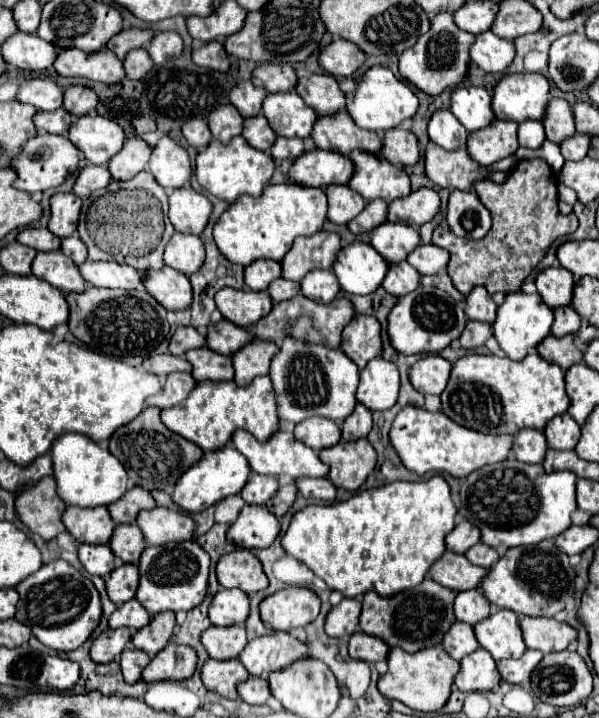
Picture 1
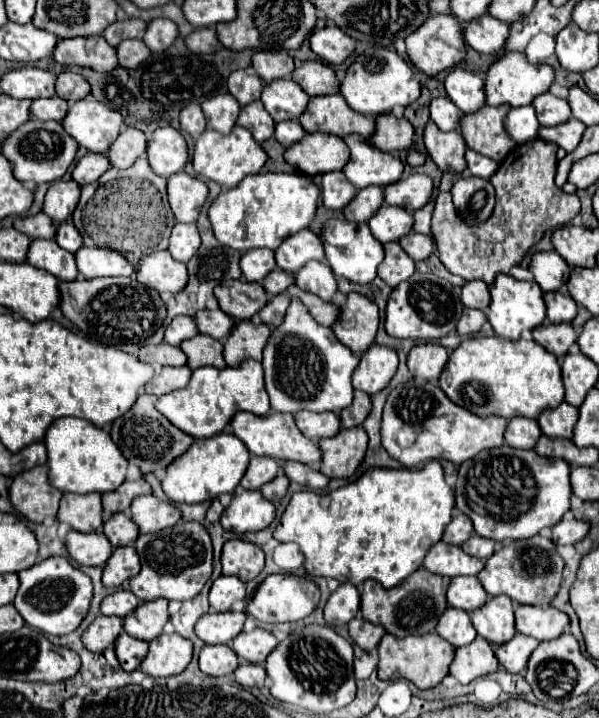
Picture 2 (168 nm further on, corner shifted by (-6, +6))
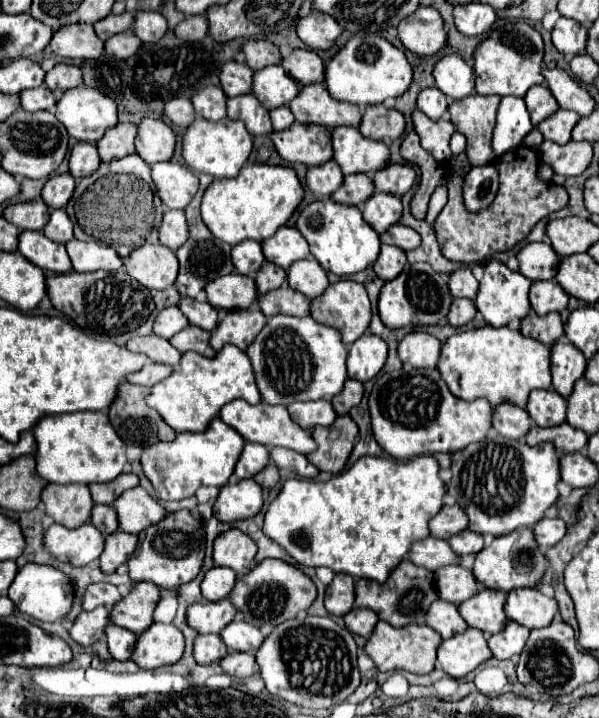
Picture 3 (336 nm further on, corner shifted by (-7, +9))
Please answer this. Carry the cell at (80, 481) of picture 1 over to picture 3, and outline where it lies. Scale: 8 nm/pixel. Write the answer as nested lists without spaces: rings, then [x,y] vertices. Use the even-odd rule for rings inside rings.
[[[70,412],[44,416],[32,430],[36,436],[36,470],[54,484],[94,484],[108,482],[122,474],[126,446],[116,436],[106,412]]]

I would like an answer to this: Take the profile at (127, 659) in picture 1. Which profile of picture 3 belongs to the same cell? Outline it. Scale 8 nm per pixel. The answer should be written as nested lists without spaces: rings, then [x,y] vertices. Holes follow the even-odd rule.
[[[110,624],[106,628],[106,640],[108,640],[108,650],[114,660],[130,660],[134,646],[136,646],[136,634],[120,628],[116,624]]]

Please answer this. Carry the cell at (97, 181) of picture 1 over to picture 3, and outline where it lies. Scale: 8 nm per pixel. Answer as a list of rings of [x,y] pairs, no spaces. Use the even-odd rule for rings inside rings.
[[[76,144],[72,148],[72,154],[70,154],[70,174],[76,180],[96,172],[100,164],[102,164],[102,160],[100,160],[100,154],[96,152],[96,146],[92,146],[92,144]]]

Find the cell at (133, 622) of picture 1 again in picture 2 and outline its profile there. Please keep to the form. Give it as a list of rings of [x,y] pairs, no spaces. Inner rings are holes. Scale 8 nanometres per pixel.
[[[119,589],[113,595],[107,595],[101,601],[101,613],[103,615],[117,615],[117,617],[127,617],[135,607],[139,605],[137,597],[129,589]]]

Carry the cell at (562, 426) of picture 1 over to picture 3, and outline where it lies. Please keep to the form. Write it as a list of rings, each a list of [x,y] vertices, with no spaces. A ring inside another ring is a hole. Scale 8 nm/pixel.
[[[536,390],[528,398],[528,414],[538,426],[556,426],[566,422],[568,402],[554,390]]]

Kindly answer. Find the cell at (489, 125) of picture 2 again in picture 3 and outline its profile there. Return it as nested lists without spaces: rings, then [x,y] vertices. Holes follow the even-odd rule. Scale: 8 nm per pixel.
[[[472,94],[448,106],[452,124],[468,140],[466,154],[472,166],[486,166],[496,158],[492,150],[492,132],[496,124],[498,104],[500,96]]]

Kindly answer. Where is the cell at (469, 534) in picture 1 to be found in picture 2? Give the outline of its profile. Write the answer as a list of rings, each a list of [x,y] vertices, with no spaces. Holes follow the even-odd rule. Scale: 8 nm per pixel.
[[[457,513],[443,533],[443,541],[449,545],[463,545],[473,533],[473,523],[463,513]]]

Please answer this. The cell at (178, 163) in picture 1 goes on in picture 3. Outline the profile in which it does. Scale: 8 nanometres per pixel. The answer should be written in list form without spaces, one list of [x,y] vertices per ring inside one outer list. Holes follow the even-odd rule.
[[[144,118],[138,124],[136,152],[148,164],[158,164],[158,162],[172,160],[174,150],[176,150],[176,142],[178,142],[176,132],[164,120]]]

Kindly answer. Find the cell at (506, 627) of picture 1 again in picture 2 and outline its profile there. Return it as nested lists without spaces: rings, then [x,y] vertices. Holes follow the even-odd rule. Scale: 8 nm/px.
[[[507,595],[491,597],[485,605],[471,611],[471,623],[477,635],[487,639],[493,647],[507,643],[515,635],[511,599],[507,599]]]

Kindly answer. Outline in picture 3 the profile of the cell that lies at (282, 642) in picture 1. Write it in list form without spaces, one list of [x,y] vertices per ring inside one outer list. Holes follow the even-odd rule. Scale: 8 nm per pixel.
[[[232,622],[228,628],[224,628],[224,632],[220,636],[224,636],[222,638],[224,644],[234,652],[256,654],[256,650],[264,642],[262,632],[248,622]]]

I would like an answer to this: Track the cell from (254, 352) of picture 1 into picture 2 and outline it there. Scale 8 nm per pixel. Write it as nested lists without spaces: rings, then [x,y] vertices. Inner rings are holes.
[[[235,321],[225,345],[223,359],[227,365],[237,367],[243,359],[261,361],[263,347],[269,339],[269,327],[265,323],[253,325],[251,321]]]

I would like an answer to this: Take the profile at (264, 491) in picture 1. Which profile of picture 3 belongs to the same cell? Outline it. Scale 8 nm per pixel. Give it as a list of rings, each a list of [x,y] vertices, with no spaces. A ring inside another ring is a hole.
[[[246,444],[238,464],[236,464],[236,478],[244,480],[244,478],[254,478],[260,470],[264,470],[270,464],[270,452],[266,446],[260,444]]]

